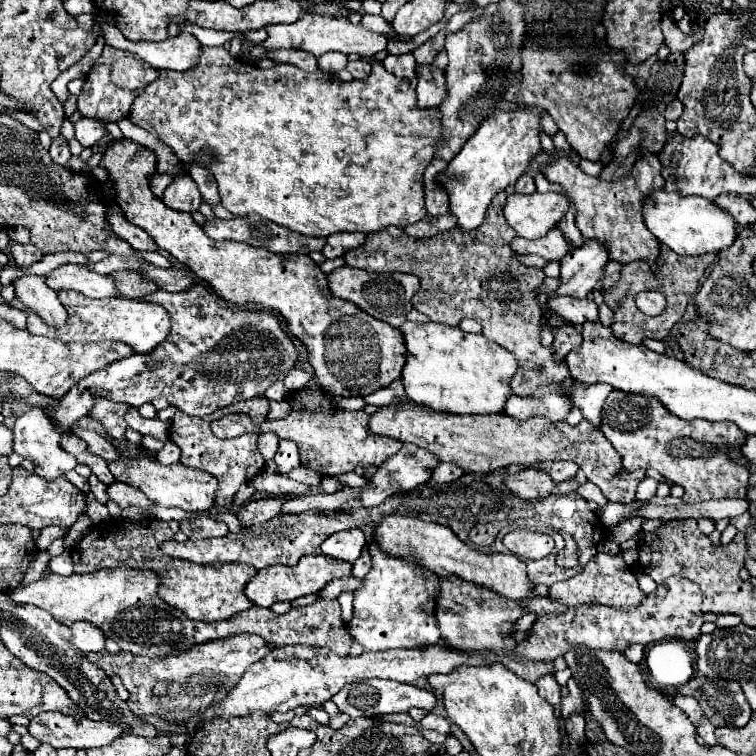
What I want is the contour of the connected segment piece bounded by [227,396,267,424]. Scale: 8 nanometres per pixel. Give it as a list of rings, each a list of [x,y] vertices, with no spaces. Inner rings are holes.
[[[259,396],[259,398],[251,398],[251,400],[245,400],[245,402],[227,406],[227,410],[233,410],[233,412],[241,412],[243,410],[254,423],[260,424],[267,416],[267,400]]]

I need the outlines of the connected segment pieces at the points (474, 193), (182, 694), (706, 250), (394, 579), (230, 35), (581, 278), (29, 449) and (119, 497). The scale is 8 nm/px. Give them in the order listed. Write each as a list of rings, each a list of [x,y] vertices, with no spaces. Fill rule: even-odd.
[[[529,106],[509,112],[495,112],[479,124],[477,132],[449,162],[447,170],[439,174],[439,182],[445,186],[449,194],[449,210],[457,216],[457,226],[461,226],[463,230],[473,230],[481,226],[491,198],[507,186],[513,186],[519,180],[519,176],[527,172],[531,160],[537,154],[541,154],[541,114],[545,114],[545,110]]]
[[[241,634],[241,636],[227,636],[225,640],[211,640],[205,644],[197,644],[195,648],[189,648],[189,652],[173,654],[173,656],[137,656],[131,652],[117,652],[111,654],[107,650],[97,654],[87,654],[87,658],[97,664],[109,678],[119,676],[123,686],[129,690],[129,710],[135,716],[145,714],[157,714],[173,708],[183,708],[197,712],[199,708],[205,708],[213,702],[219,688],[231,690],[235,682],[243,676],[245,668],[253,662],[261,660],[269,652],[269,646],[263,642],[261,636],[253,634]],[[167,680],[167,692],[163,696],[153,694],[153,688],[157,682]]]
[[[665,190],[651,192],[645,200],[643,218],[649,232],[677,254],[719,254],[737,238],[737,222],[733,222],[733,216],[729,216],[725,208],[717,208],[715,202],[709,202],[701,196],[679,196],[677,192]]]
[[[371,542],[373,568],[365,582],[355,590],[355,608],[349,622],[349,634],[365,650],[389,650],[393,646],[431,646],[439,644],[439,628],[433,616],[435,598],[439,594],[439,576],[423,566],[391,558]]]
[[[189,21],[181,26],[180,31],[193,34],[203,46],[209,47],[222,46],[226,41],[231,41],[234,37],[239,38],[241,42],[245,40],[245,36],[240,32],[216,31],[213,29],[201,28],[195,24],[191,24]]]
[[[585,240],[585,246],[573,250],[561,260],[559,288],[547,294],[547,300],[553,296],[585,298],[601,280],[603,266],[609,262],[607,250],[597,240]]]
[[[29,408],[21,416],[17,416],[17,420],[13,424],[13,452],[31,460],[35,466],[35,474],[45,480],[55,480],[77,466],[75,456],[67,454],[59,446],[59,440],[61,440],[61,434],[53,428],[51,420],[47,418],[47,414],[41,408]]]
[[[113,482],[111,486],[107,486],[107,494],[119,508],[127,508],[131,504],[141,506],[141,508],[153,506],[153,502],[143,492],[139,492],[137,488],[133,488],[129,484],[123,484],[123,482]]]

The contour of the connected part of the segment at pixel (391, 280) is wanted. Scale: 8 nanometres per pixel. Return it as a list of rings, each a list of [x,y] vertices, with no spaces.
[[[341,266],[329,274],[329,290],[333,296],[349,300],[369,316],[397,328],[407,320],[407,312],[411,310],[411,298],[419,290],[419,278],[413,274],[377,274],[351,266]]]

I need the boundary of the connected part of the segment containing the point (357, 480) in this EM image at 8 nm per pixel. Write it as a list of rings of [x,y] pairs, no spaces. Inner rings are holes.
[[[353,471],[341,476],[333,476],[333,478],[337,479],[343,487],[349,488],[363,487],[369,483],[368,480]]]

